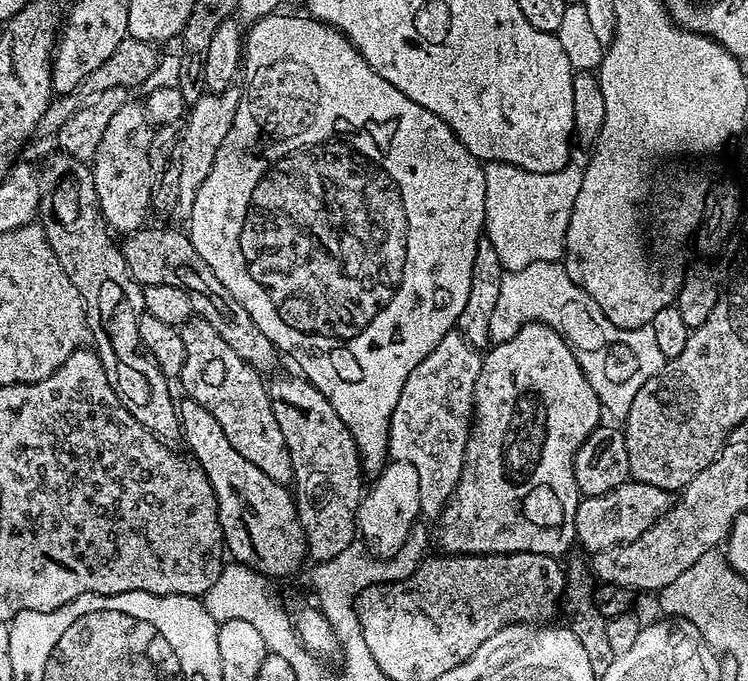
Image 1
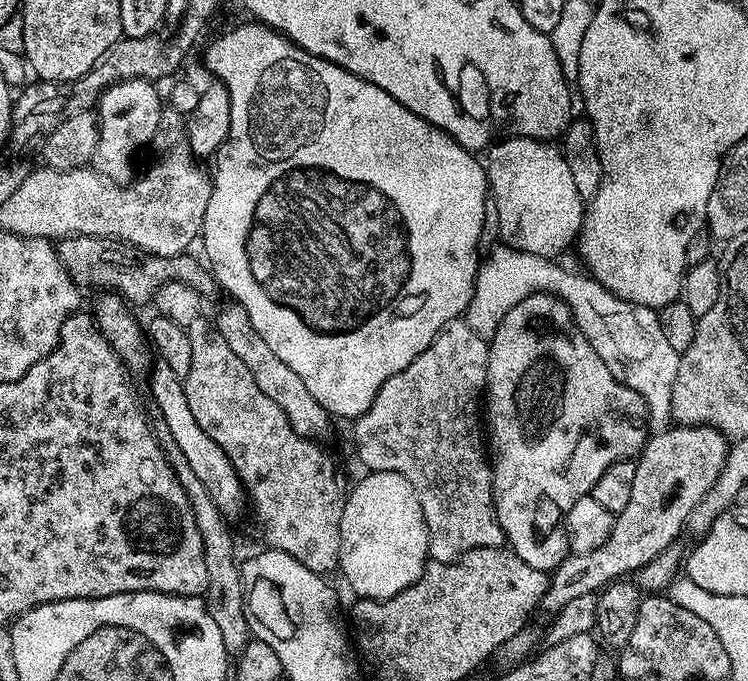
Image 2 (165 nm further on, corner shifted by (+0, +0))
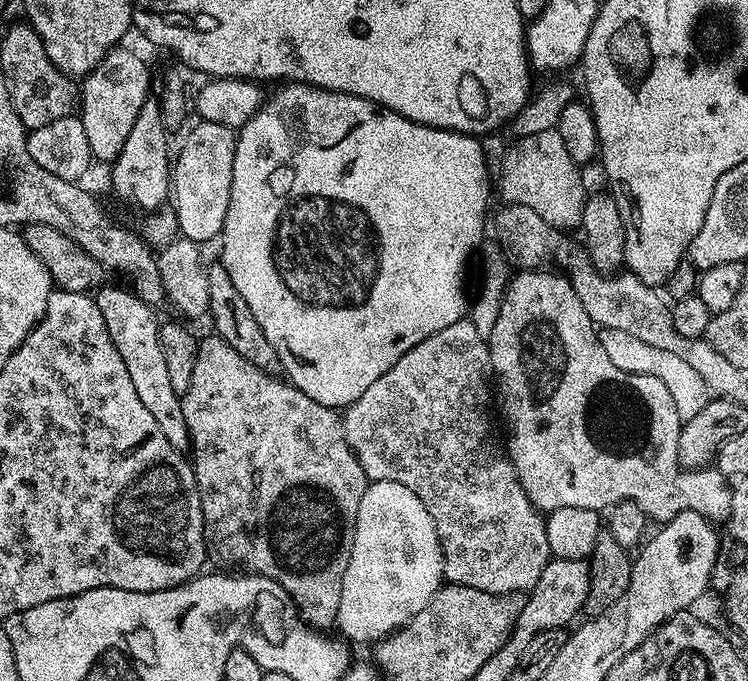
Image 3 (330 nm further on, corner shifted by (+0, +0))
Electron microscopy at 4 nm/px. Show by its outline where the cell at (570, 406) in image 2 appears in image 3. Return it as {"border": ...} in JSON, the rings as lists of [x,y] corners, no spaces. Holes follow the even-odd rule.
{"border":[[[520,270],[517,273],[517,276],[515,273],[509,279],[508,287],[504,290],[502,306],[498,310],[498,322],[494,322],[494,330],[490,330],[486,339],[494,384],[498,389],[500,412],[504,415],[505,422],[508,423],[506,451],[518,474],[518,482],[522,486],[522,490],[526,490],[533,506],[542,514],[562,510],[562,506],[582,506],[586,510],[600,512],[623,500],[635,500],[638,506],[642,506],[644,515],[648,517],[649,521],[655,522],[657,525],[665,524],[680,512],[697,512],[713,522],[727,521],[732,501],[732,484],[729,477],[724,476],[715,466],[685,468],[680,463],[678,438],[682,422],[678,418],[678,406],[674,406],[674,397],[670,395],[670,390],[666,390],[666,386],[662,386],[662,382],[658,382],[658,378],[618,370],[618,366],[614,366],[614,362],[610,362],[610,357],[602,347],[599,331],[593,324],[590,314],[586,314],[582,302],[578,302],[578,294],[574,294],[574,286],[568,281],[567,276],[556,270]]]}

